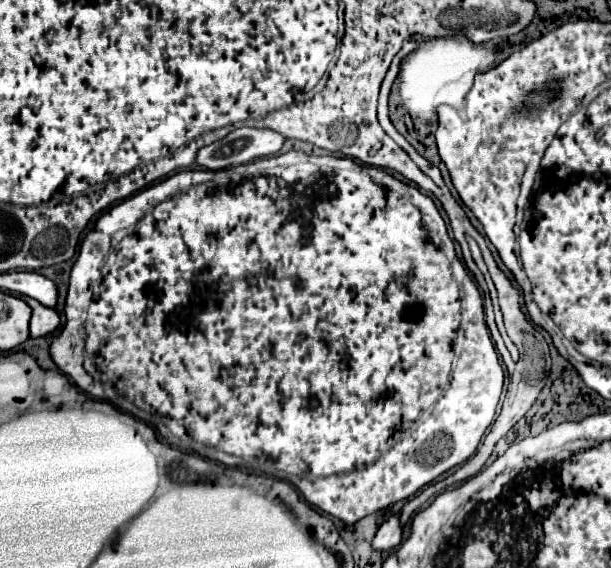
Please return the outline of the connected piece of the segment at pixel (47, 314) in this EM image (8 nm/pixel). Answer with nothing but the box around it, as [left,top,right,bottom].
[23,298,59,338]

